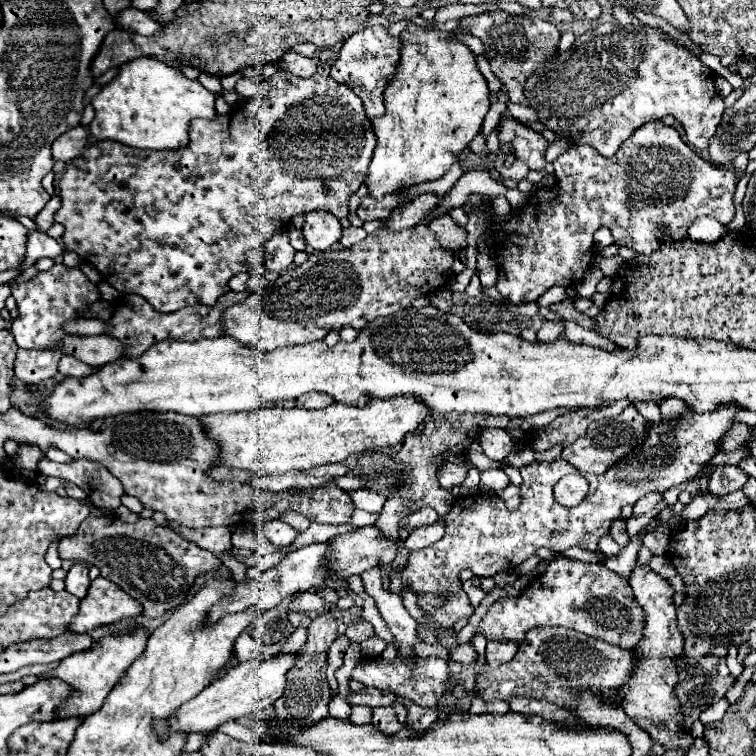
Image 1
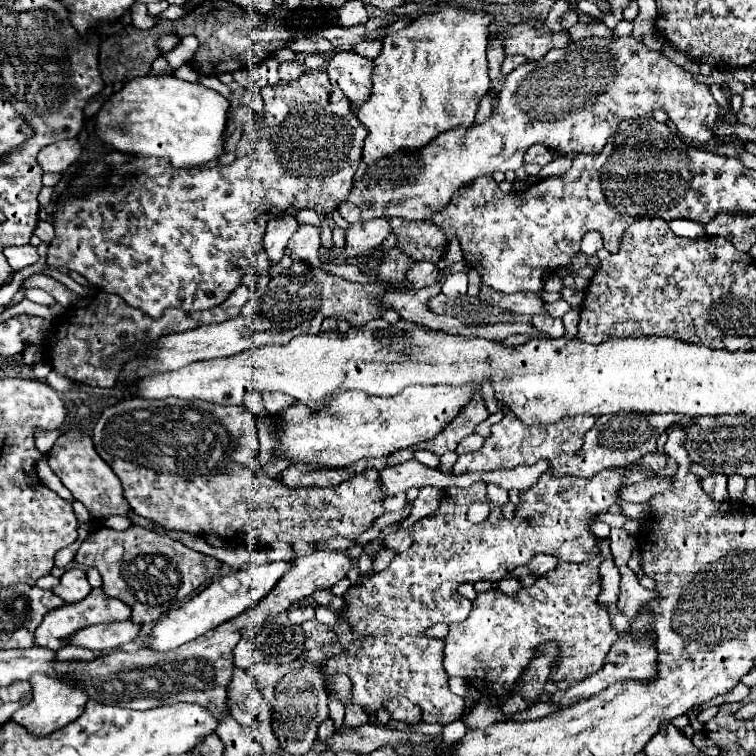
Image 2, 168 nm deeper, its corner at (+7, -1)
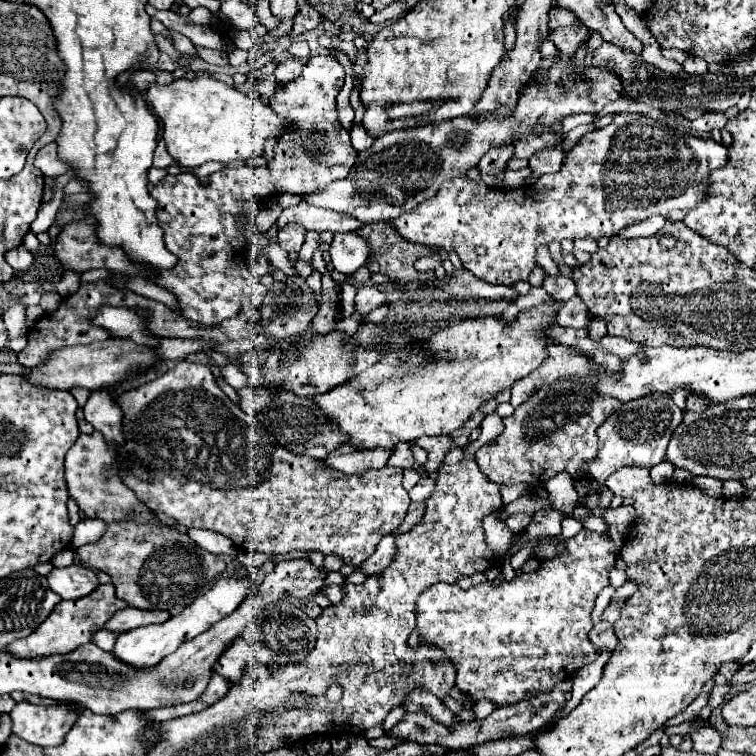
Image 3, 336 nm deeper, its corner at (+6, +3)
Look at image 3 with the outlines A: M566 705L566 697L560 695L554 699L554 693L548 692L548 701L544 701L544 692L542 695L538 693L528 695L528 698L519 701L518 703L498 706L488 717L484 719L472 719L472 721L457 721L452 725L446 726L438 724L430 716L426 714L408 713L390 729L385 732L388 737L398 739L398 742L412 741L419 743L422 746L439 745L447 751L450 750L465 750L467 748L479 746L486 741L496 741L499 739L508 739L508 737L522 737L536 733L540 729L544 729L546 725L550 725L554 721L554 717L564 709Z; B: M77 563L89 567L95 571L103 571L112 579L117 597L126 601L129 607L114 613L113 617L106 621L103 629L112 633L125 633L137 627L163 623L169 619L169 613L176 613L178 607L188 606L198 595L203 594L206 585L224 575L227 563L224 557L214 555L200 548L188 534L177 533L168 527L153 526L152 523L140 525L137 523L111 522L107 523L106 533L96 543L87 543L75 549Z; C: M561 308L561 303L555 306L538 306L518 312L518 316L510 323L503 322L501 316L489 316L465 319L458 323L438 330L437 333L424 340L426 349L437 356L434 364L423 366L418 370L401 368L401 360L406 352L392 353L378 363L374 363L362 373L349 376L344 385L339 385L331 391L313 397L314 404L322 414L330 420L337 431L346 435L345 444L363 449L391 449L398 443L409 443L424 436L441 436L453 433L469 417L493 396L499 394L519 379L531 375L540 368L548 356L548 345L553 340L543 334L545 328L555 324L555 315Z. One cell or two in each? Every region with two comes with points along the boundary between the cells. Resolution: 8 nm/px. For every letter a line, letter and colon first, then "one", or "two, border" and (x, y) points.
A: one
B: two, border (129, 607), (164, 610), (168, 613)
C: one

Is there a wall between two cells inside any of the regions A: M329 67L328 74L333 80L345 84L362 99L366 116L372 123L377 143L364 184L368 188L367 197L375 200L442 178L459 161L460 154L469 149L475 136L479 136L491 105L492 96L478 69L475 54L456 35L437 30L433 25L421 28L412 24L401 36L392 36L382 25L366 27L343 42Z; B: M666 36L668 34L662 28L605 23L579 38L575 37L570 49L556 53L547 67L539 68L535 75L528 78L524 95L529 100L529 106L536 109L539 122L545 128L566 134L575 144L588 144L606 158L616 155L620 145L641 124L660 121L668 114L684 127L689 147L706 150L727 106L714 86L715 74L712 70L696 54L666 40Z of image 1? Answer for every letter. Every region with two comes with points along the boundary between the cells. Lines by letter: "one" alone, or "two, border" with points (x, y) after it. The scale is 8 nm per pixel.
A: two, border (401, 36), (400, 63), (383, 90), (384, 112), (371, 121)
B: one

